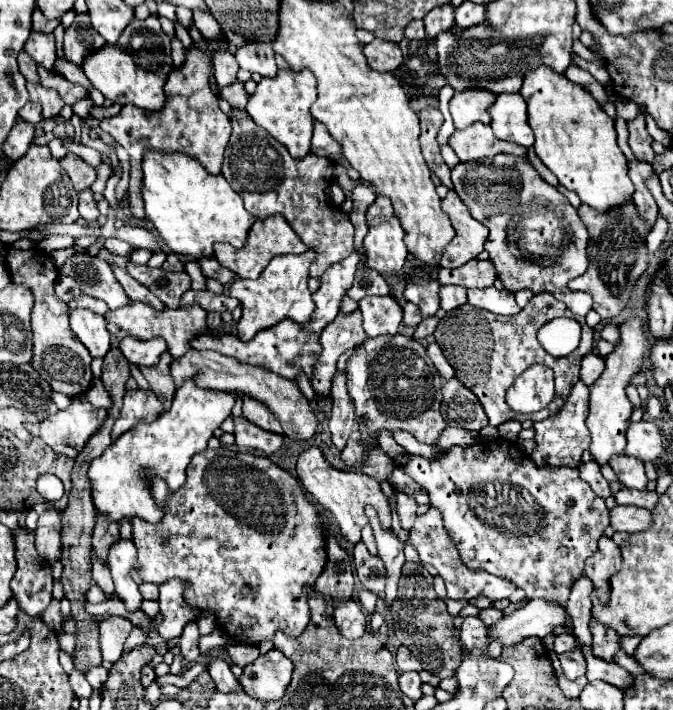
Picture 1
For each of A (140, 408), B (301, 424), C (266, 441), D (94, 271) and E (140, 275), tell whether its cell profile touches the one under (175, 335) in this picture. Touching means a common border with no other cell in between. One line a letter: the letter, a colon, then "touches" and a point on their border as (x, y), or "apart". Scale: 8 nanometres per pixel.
A: apart
B: touches (183, 355)
C: apart
D: touches (120, 306)
E: touches (171, 307)

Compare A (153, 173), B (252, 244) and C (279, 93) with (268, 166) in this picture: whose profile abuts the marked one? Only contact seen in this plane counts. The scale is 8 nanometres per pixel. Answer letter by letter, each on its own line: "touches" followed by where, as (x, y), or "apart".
A: touches (239, 196)
B: touches (288, 225)
C: touches (275, 137)

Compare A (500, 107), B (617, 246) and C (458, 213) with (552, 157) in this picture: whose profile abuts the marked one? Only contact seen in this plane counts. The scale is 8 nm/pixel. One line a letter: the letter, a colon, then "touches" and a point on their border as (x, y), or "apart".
A: touches (527, 117)
B: touches (604, 210)
C: apart

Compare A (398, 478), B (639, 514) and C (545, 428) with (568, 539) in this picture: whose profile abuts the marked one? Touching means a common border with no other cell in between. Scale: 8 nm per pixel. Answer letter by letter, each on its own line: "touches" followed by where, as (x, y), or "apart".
A: touches (415, 482)
B: touches (610, 517)
C: touches (550, 466)

